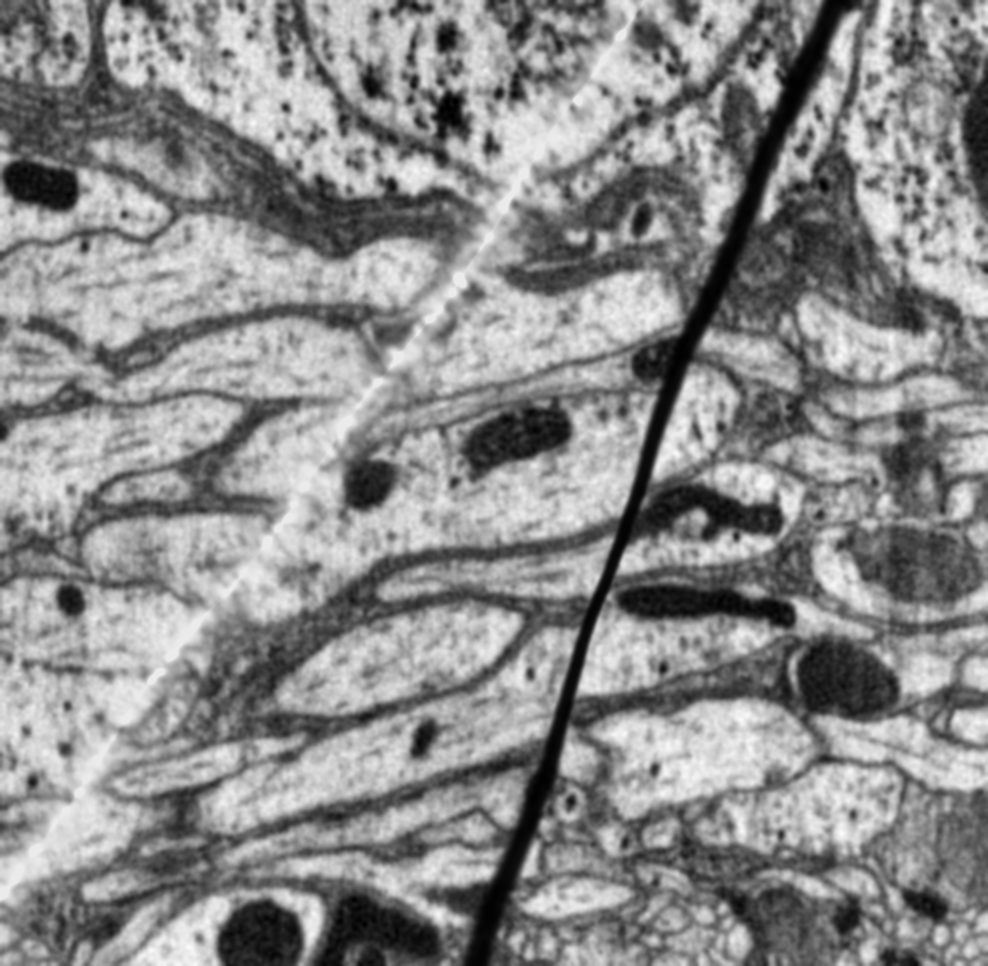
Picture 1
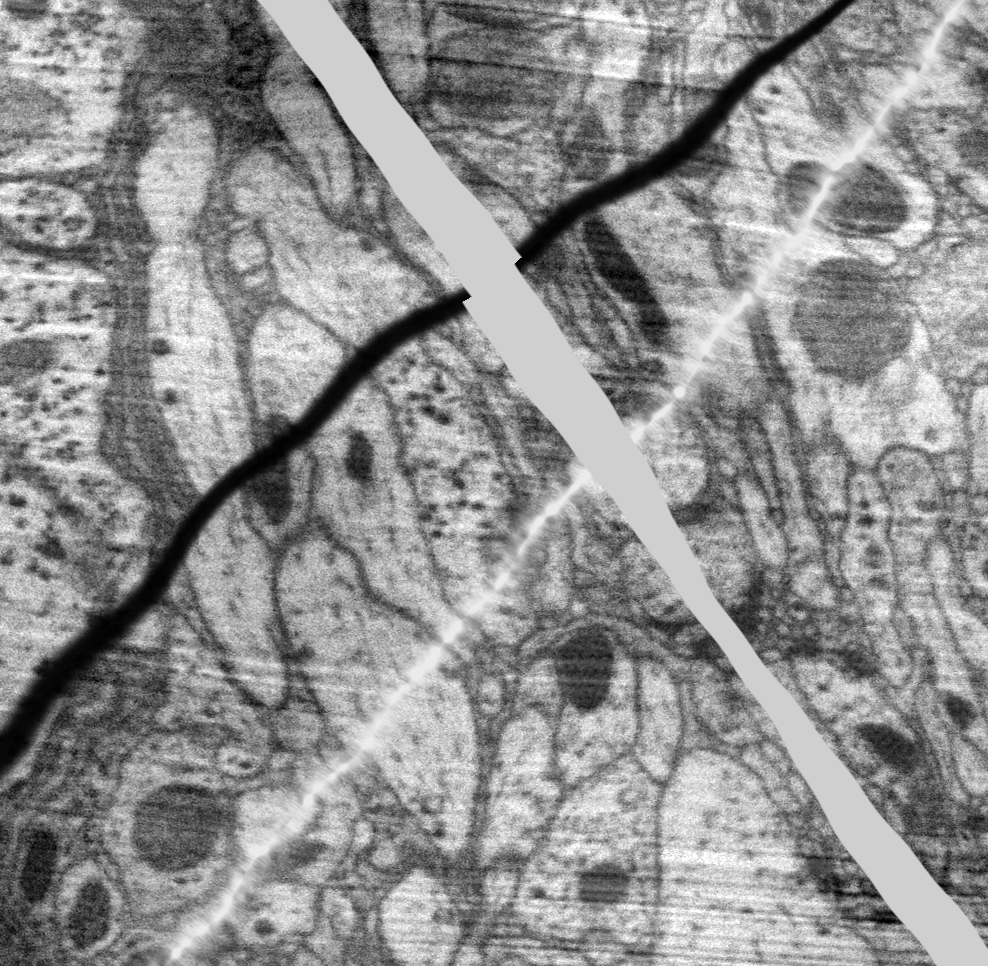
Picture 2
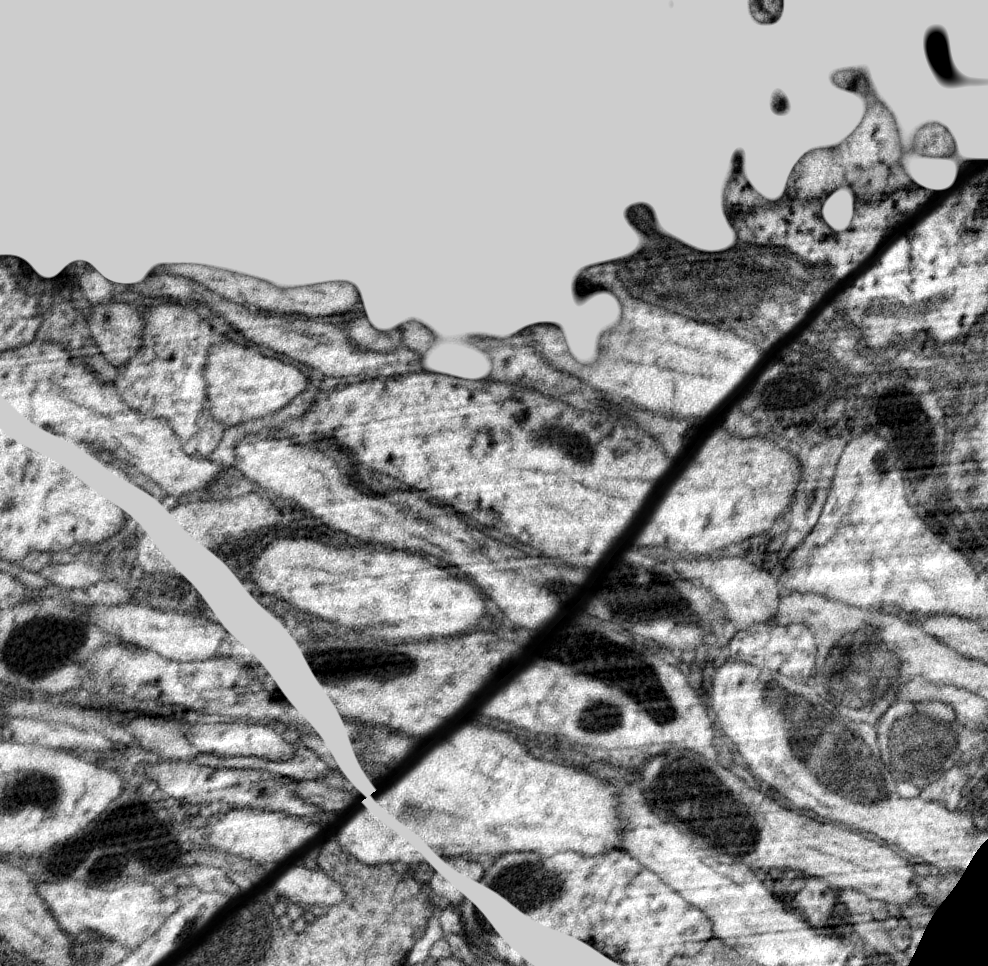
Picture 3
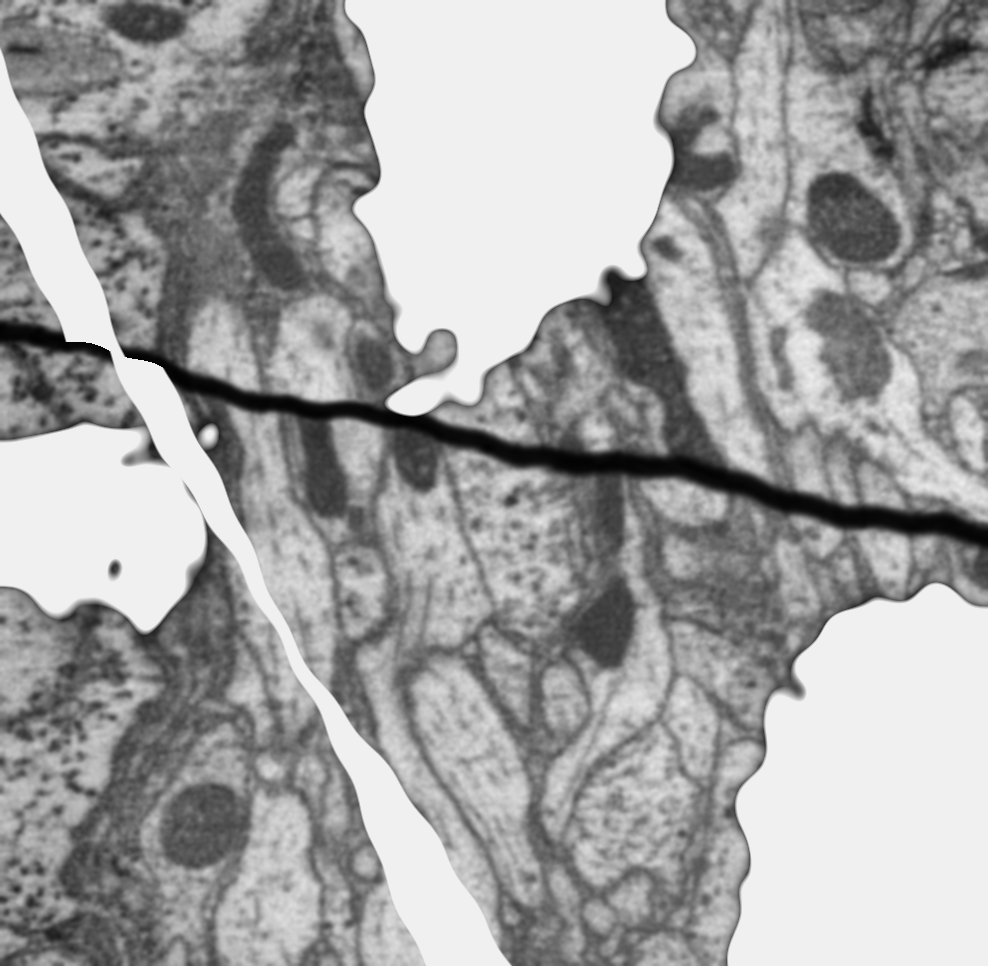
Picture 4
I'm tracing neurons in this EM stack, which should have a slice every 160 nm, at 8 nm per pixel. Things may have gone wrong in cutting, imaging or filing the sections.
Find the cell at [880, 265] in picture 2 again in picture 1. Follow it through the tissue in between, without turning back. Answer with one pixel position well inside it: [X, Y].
[664, 832]

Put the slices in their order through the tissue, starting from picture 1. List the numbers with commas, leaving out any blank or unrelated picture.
1, 3, 4, 2

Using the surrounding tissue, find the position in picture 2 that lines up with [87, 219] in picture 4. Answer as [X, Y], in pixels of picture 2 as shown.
[43, 248]

